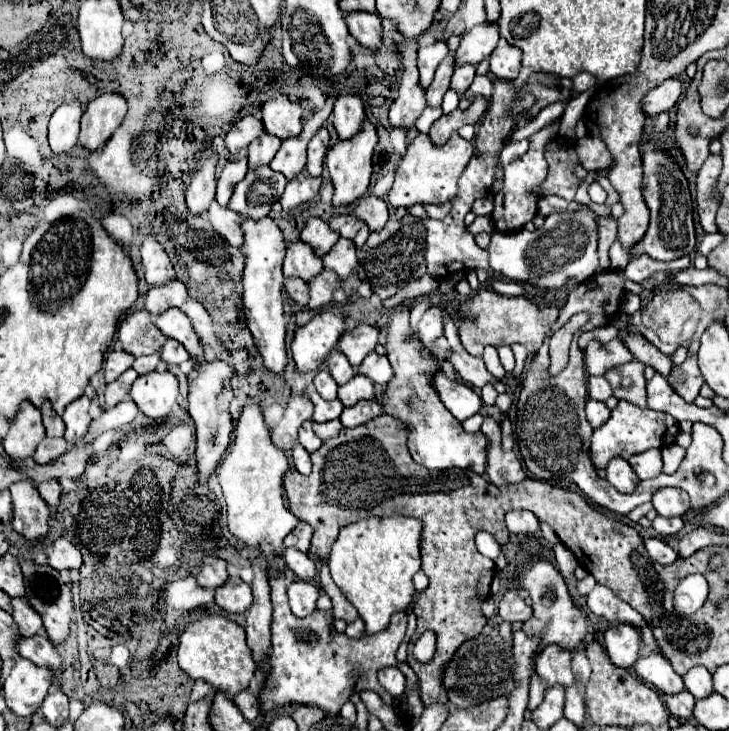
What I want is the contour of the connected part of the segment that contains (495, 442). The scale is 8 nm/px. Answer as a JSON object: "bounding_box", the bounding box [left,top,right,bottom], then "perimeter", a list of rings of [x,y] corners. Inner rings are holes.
{"bounding_box":[480,417,526,487],"perimeter":[[[484,417],[480,431],[490,441],[488,465],[486,465],[488,481],[500,487],[500,485],[506,485],[506,483],[518,483],[518,481],[526,479],[524,467],[522,467],[520,459],[516,457],[516,453],[502,449],[502,435],[500,435],[498,423],[492,417]]]}

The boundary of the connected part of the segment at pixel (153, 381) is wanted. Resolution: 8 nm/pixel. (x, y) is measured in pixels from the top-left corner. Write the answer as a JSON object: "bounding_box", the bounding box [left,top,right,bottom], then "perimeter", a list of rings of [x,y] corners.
{"bounding_box":[130,371,178,419],"perimeter":[[[150,371],[134,381],[130,397],[144,415],[160,419],[166,417],[176,403],[178,381],[170,371]]]}

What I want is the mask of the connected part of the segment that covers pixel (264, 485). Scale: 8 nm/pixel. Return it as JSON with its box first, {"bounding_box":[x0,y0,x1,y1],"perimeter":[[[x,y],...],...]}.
{"bounding_box":[218,405,298,575],"perimeter":[[[246,405],[236,423],[234,441],[218,467],[218,481],[228,503],[228,529],[252,549],[250,557],[264,555],[268,559],[268,575],[272,571],[274,553],[284,553],[282,541],[298,523],[284,505],[282,477],[286,469],[288,459],[284,451],[274,447],[260,405]]]}

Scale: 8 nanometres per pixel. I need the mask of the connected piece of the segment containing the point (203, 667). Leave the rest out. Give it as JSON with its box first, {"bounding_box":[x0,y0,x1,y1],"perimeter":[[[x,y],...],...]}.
{"bounding_box":[178,615,256,699],"perimeter":[[[208,615],[184,629],[178,645],[178,665],[192,679],[204,679],[214,689],[226,691],[230,699],[250,685],[256,671],[256,661],[252,659],[252,651],[246,643],[244,629],[222,615]]]}

